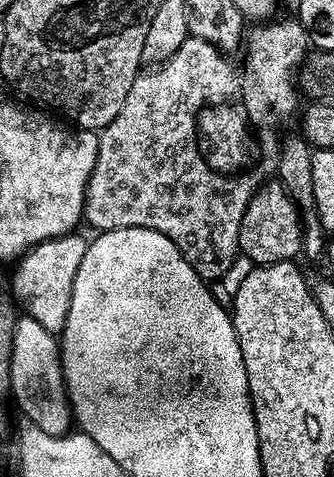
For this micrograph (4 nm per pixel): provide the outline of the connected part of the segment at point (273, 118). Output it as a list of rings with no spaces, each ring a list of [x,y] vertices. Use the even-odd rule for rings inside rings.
[[[295,16],[284,17],[281,21],[276,20],[269,19],[257,24],[253,28],[256,30],[253,33],[251,30],[247,34],[246,49],[248,45],[249,53],[248,58],[244,61],[244,73],[232,66],[232,61],[228,58],[231,56],[215,49],[210,43],[190,35],[186,39],[186,43],[182,43],[182,47],[178,47],[178,51],[174,51],[174,55],[170,55],[170,59],[161,61],[155,67],[149,68],[152,69],[149,73],[144,71],[136,76],[130,87],[130,95],[126,95],[126,103],[122,103],[122,111],[118,111],[118,115],[114,115],[114,119],[105,129],[99,130],[98,155],[94,163],[94,171],[88,180],[88,190],[84,196],[83,220],[85,222],[89,221],[100,233],[108,233],[111,229],[149,229],[150,231],[158,231],[162,235],[166,235],[166,239],[170,239],[170,243],[174,243],[180,248],[184,258],[191,263],[194,271],[203,281],[215,283],[227,278],[227,273],[231,271],[232,264],[235,263],[236,257],[238,258],[240,253],[242,215],[246,215],[246,207],[250,203],[253,193],[269,179],[275,178],[280,168],[280,146],[282,141],[281,138],[276,138],[276,124],[283,117],[290,116],[296,109],[296,89],[292,86],[292,72],[303,63],[304,56],[306,56],[305,61],[309,56],[308,33],[301,21]]]

